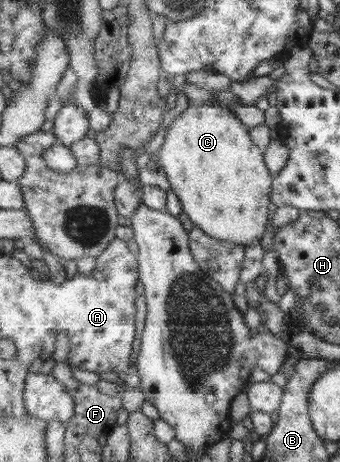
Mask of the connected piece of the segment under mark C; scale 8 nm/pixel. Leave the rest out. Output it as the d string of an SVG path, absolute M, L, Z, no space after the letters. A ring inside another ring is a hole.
M213 103L205 106L189 105L175 118L166 120L166 126L168 131L164 143L156 154L169 189L176 195L187 219L207 236L242 247L264 241L268 226L267 206L272 176L263 162L262 151L250 140L249 129L236 118L231 109Z

